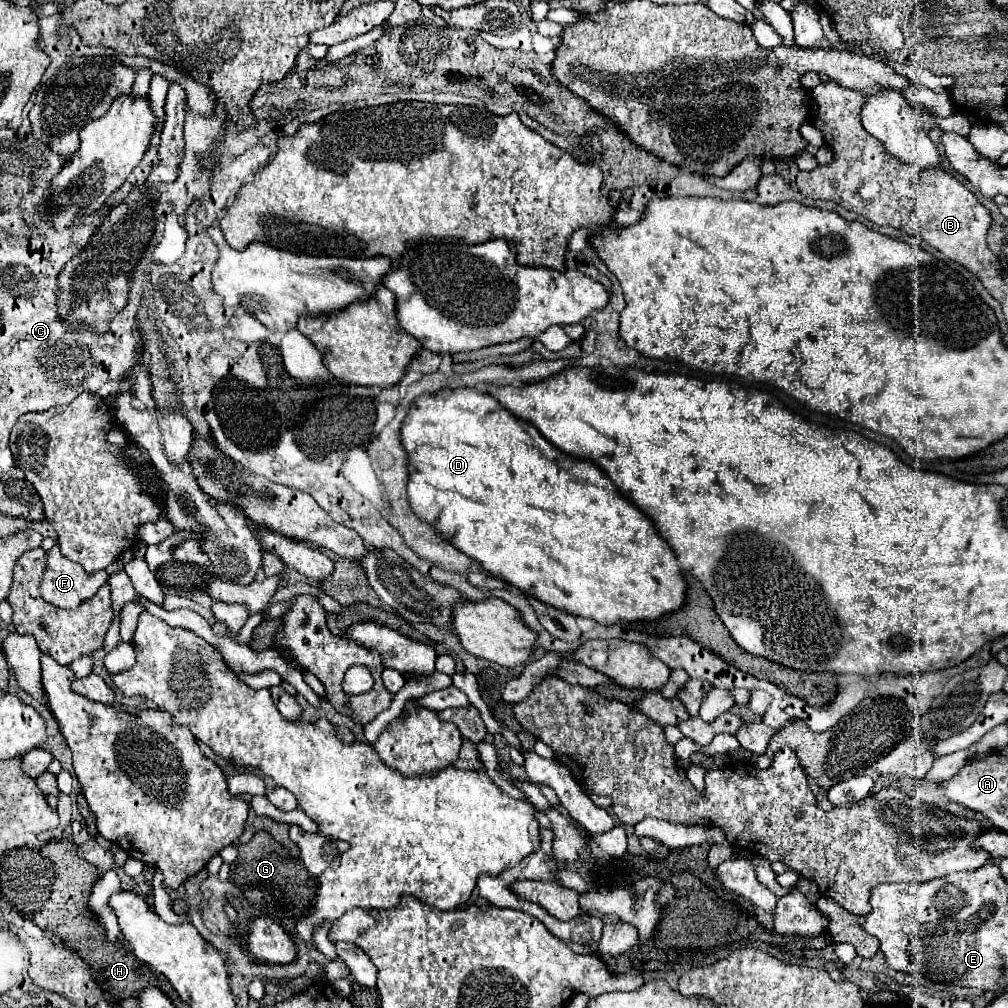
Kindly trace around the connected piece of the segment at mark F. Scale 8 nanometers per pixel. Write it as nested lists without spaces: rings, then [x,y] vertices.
[[[54,546],[48,552],[48,566],[40,590],[46,602],[64,610],[72,610],[84,600],[92,598],[106,580],[108,574],[104,570],[88,574],[80,564],[60,554],[60,548]]]

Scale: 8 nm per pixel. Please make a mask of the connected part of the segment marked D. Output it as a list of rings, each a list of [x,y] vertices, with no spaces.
[[[442,388],[436,394],[420,394],[414,404],[408,408],[408,414],[402,422],[402,446],[408,454],[408,502],[412,512],[432,526],[438,536],[450,542],[458,552],[466,554],[470,560],[478,562],[480,568],[492,578],[500,578],[522,592],[530,592],[530,596],[538,598],[544,604],[566,610],[572,616],[592,618],[600,624],[616,624],[616,622],[636,622],[636,620],[656,620],[666,612],[678,610],[684,604],[684,580],[680,566],[674,558],[672,548],[658,536],[652,520],[648,520],[628,498],[620,496],[616,486],[596,468],[592,462],[576,460],[566,456],[528,422],[514,418],[506,408],[502,408],[490,394],[482,394],[474,388]]]

